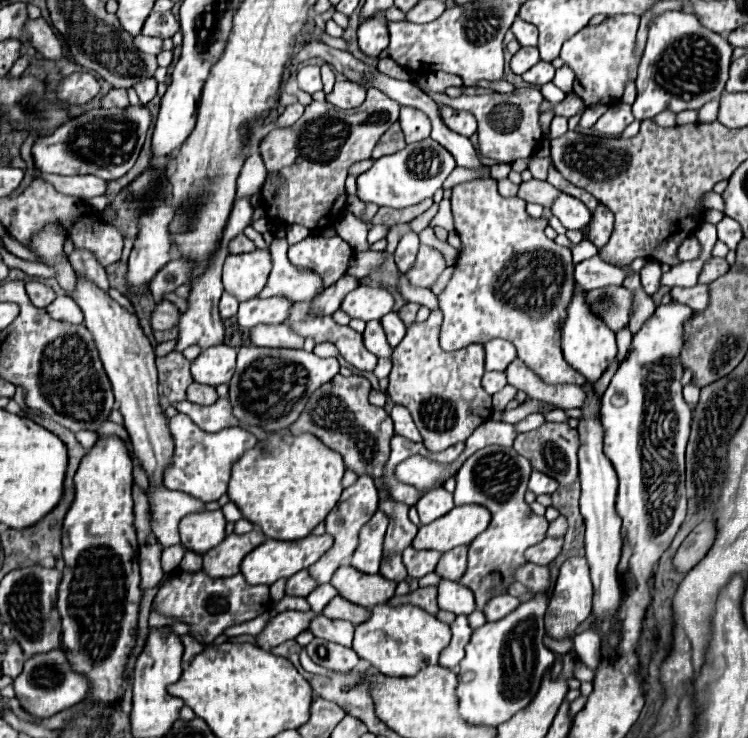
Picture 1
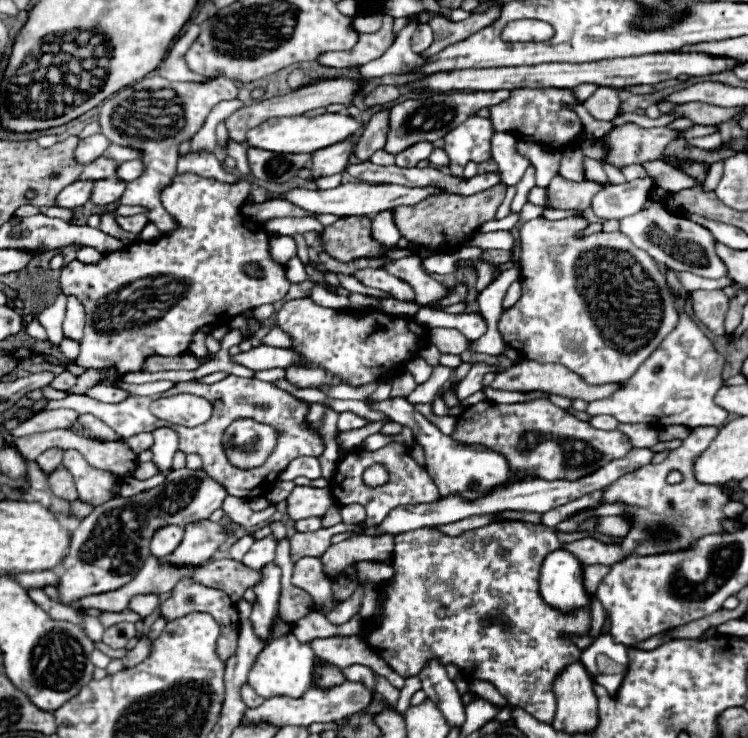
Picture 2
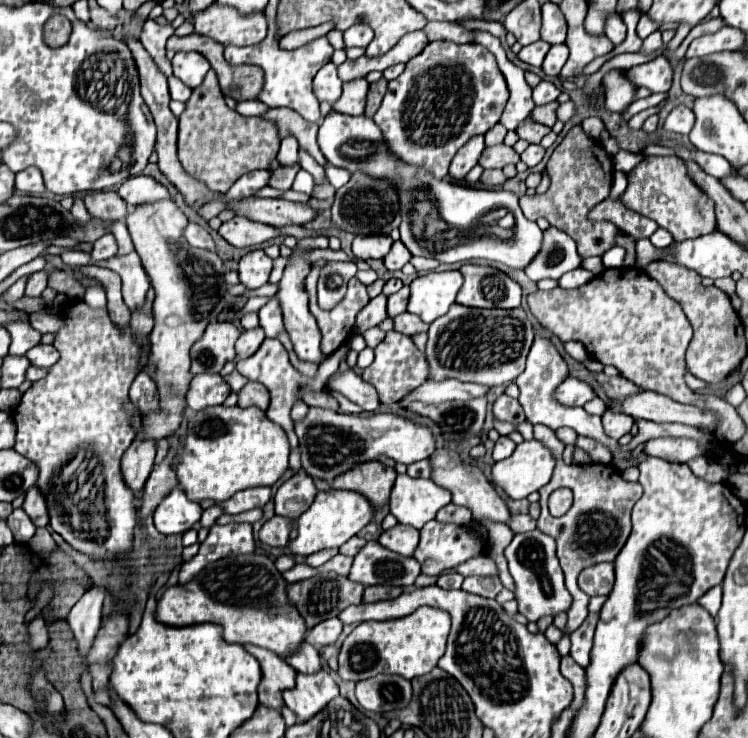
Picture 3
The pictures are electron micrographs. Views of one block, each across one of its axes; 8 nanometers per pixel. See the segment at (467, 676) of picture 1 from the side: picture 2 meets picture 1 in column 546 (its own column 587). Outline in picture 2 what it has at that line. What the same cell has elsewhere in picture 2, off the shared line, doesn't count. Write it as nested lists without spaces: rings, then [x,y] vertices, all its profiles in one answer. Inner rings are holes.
[[[558,548],[544,558],[540,568],[540,594],[550,606],[562,612],[590,604],[590,596],[582,584],[582,566],[566,548]],[[600,634],[586,650],[582,650],[580,662],[588,674],[596,678],[596,684],[604,686],[614,696],[628,670],[628,648],[616,644],[610,634]]]

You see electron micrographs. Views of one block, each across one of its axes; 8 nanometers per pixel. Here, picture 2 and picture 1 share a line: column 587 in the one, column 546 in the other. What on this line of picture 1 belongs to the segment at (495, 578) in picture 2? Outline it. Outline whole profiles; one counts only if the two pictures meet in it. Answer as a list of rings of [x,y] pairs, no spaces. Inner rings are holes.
[[[572,557],[568,559],[560,568],[557,577],[544,624],[546,624],[546,634],[552,636],[554,640],[564,640],[570,638],[570,634],[590,616],[592,608],[592,582],[590,582],[590,570],[585,557]]]

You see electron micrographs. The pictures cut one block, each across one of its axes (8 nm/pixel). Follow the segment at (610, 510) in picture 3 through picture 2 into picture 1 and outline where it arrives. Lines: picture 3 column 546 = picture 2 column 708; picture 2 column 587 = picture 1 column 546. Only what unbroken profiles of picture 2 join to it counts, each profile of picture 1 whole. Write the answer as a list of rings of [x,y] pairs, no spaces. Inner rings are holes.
[[[544,538],[540,544],[534,544],[524,552],[524,558],[538,566],[548,566],[562,550],[564,538]]]

